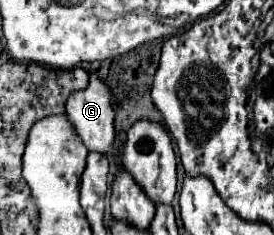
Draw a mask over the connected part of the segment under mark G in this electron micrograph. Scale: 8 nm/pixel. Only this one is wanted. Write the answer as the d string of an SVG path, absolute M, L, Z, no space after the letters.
M91 73L89 85L83 91L75 91L75 93L69 95L69 99L67 99L67 117L75 125L79 137L83 139L83 143L89 151L107 153L107 149L113 145L113 139L115 139L115 129L113 129L115 111L113 111L111 87L101 77L97 77L95 73Z

